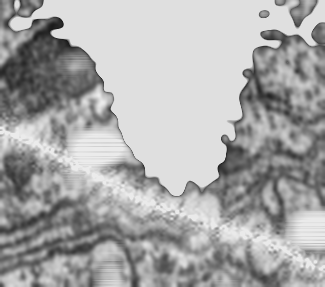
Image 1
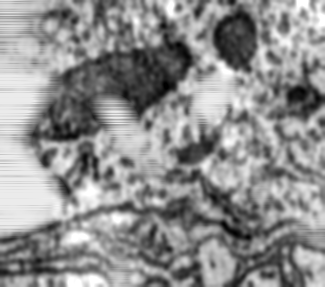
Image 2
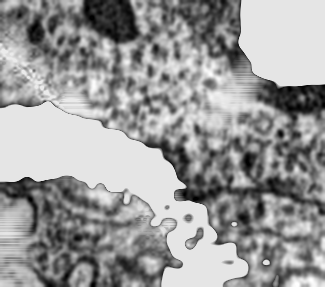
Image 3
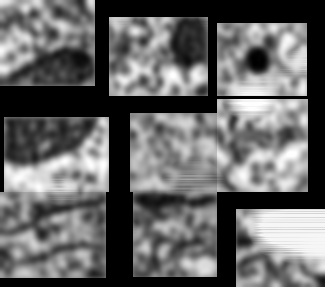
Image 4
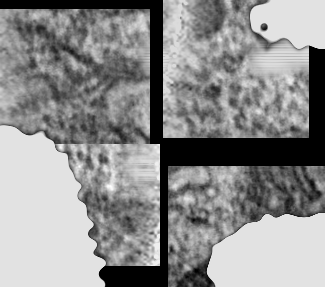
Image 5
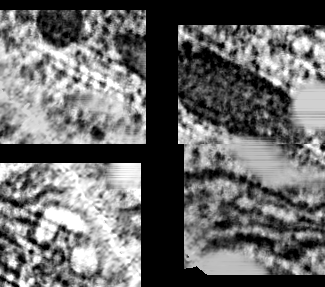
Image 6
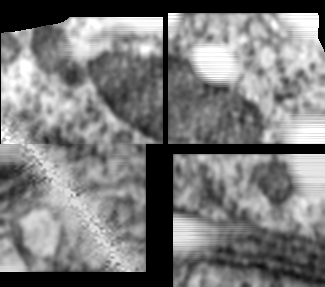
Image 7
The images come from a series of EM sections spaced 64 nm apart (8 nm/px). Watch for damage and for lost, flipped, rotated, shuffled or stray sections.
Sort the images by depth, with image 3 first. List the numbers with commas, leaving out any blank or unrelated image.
3, 4, 5, 6, 2, 1, 7

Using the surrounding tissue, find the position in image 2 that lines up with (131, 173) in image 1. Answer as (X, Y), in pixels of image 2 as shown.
(155, 209)

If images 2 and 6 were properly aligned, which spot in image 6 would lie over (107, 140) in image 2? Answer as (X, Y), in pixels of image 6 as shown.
(213, 136)

